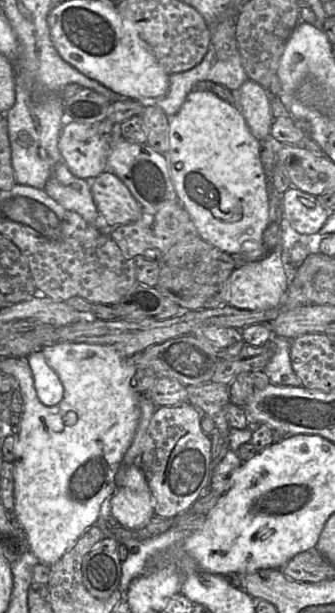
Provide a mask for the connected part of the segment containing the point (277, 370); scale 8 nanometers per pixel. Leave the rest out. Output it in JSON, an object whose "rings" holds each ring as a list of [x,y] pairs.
{"rings":[[[273,336],[271,342],[274,353],[264,368],[270,382],[279,386],[302,386],[291,365],[291,340],[286,337]]]}

